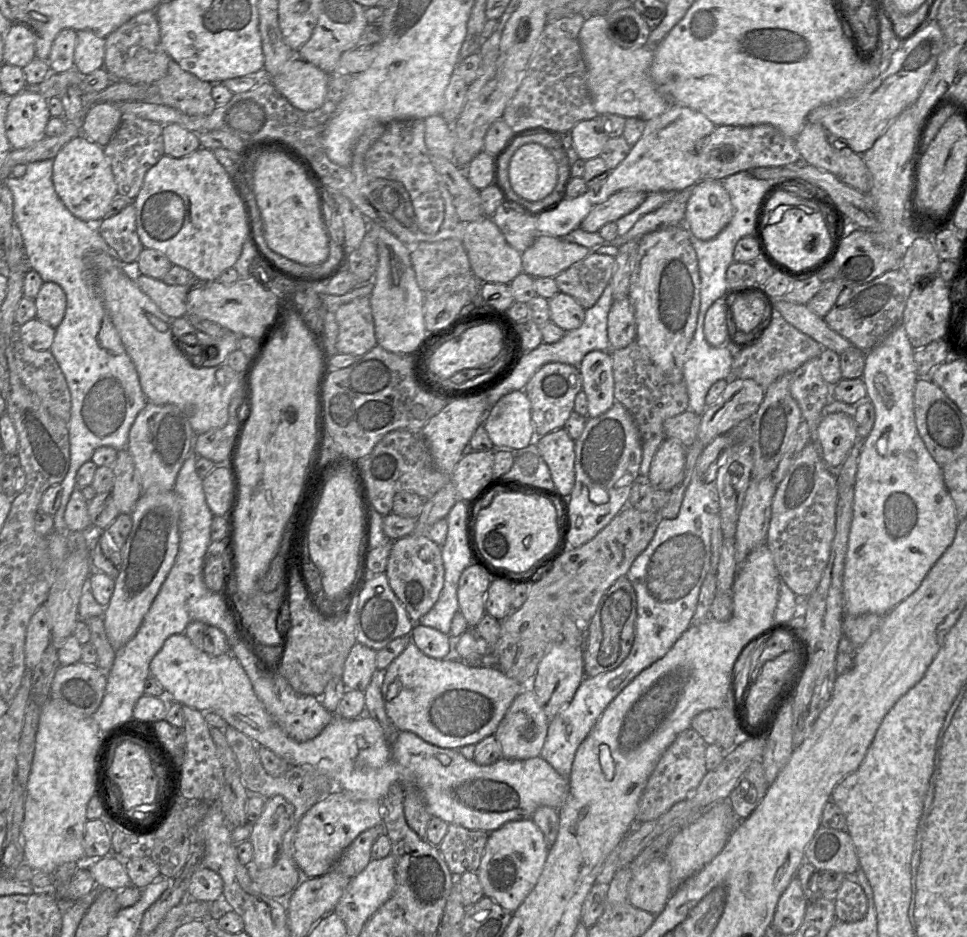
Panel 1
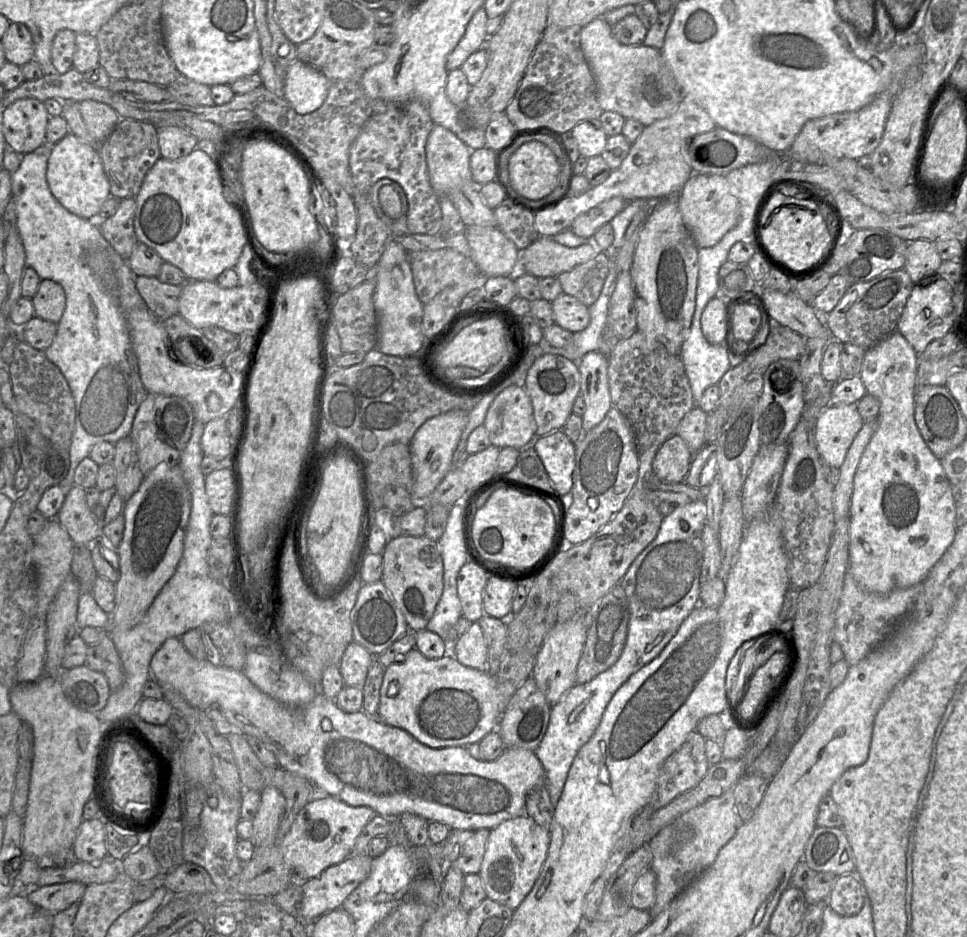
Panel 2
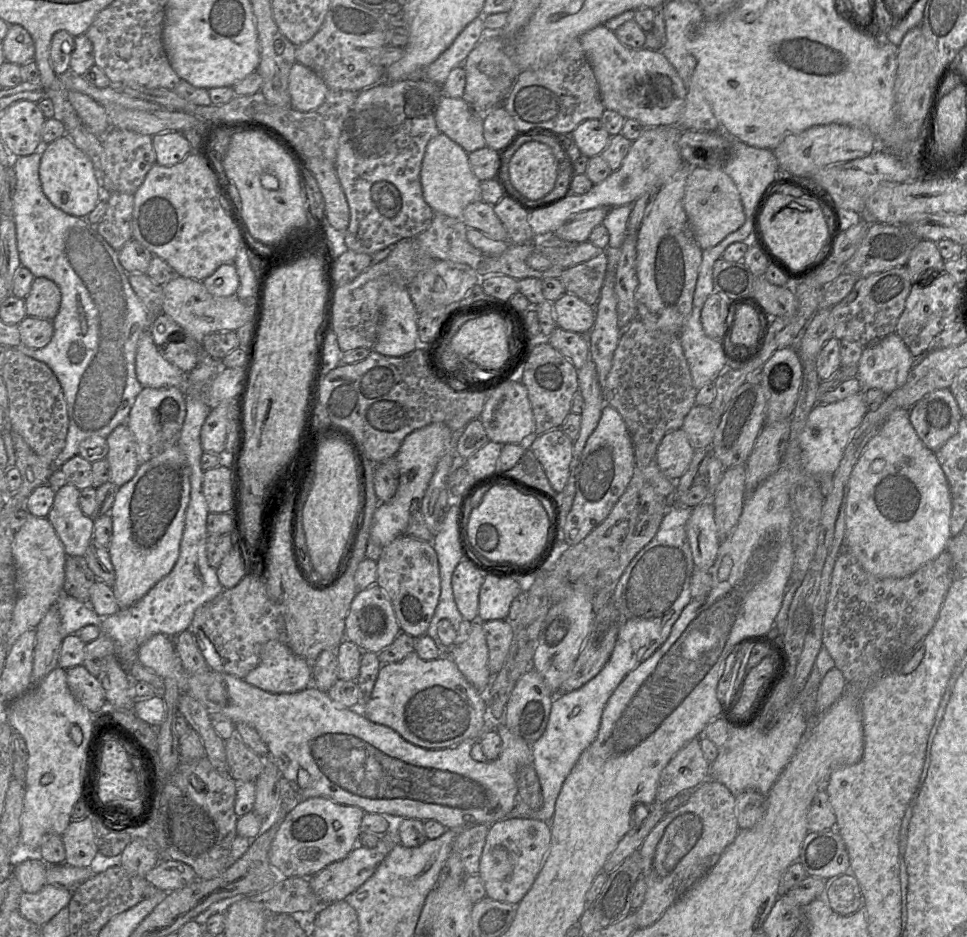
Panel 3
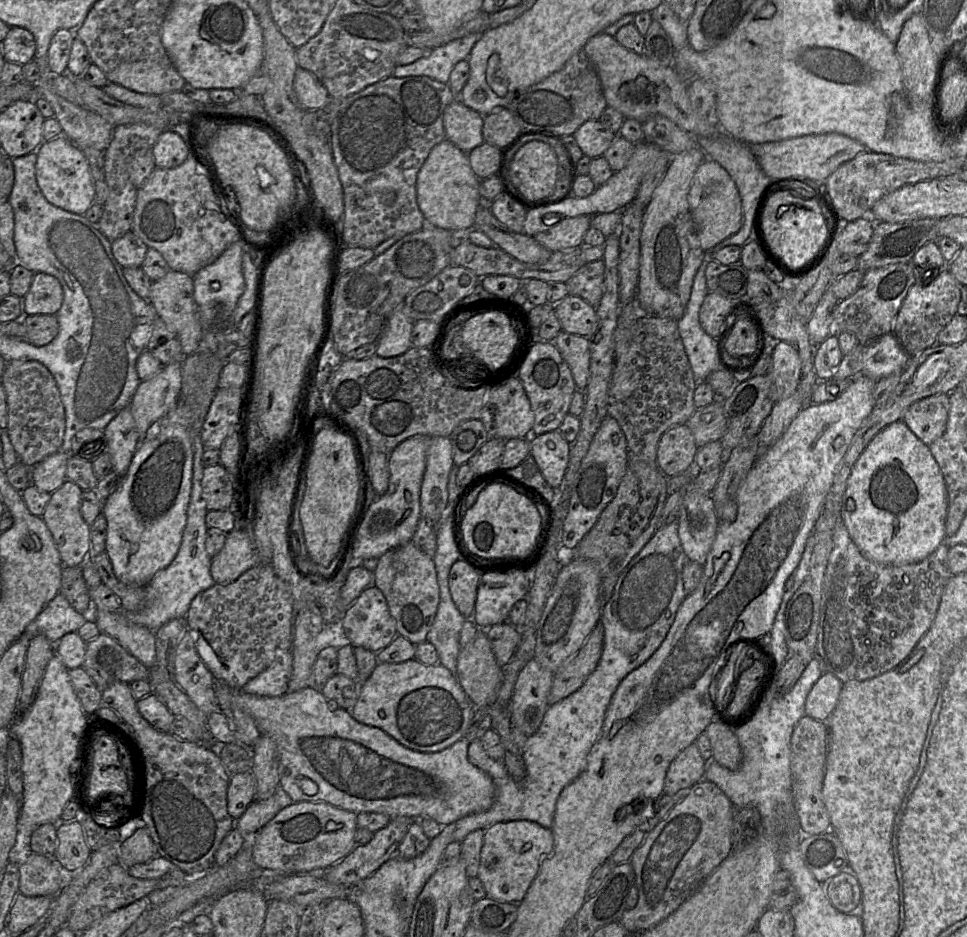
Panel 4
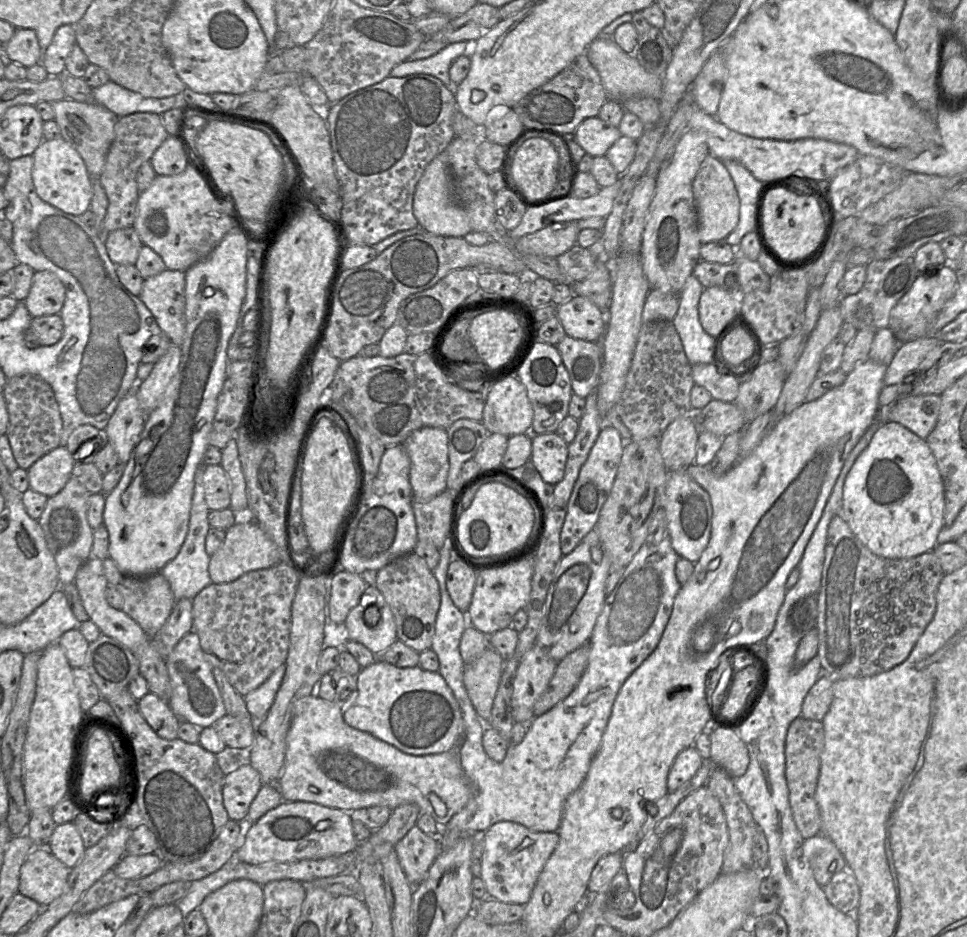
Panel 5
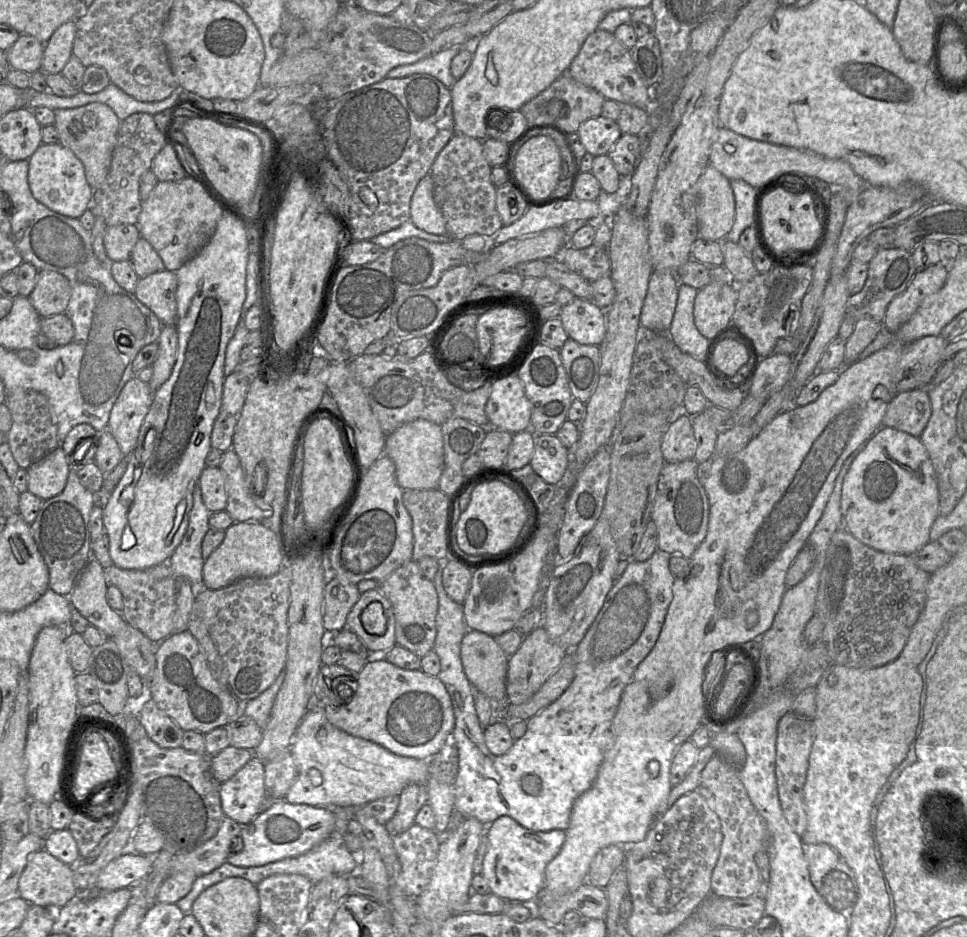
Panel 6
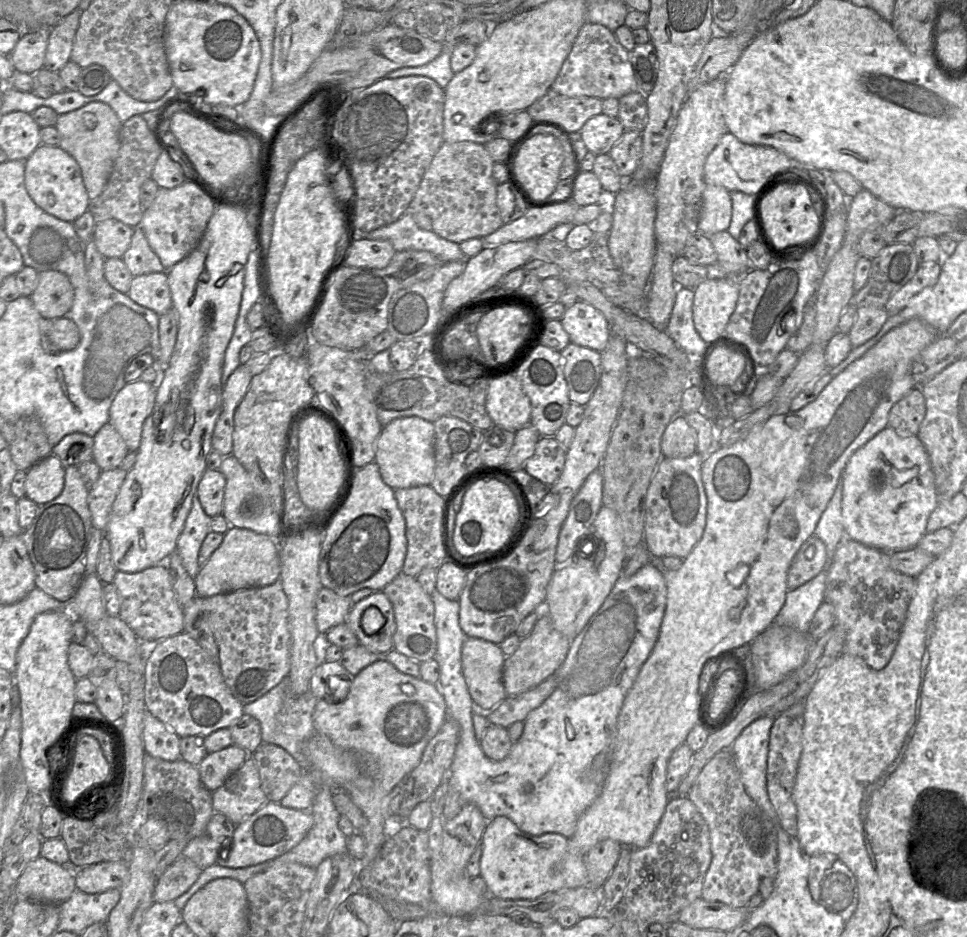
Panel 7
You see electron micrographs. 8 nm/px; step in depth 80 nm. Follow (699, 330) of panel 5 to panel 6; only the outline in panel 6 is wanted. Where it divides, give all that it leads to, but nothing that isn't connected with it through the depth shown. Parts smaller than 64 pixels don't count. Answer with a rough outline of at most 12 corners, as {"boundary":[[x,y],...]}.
{"boundary":[[680,283],[668,332],[685,353],[709,361],[710,339],[694,322],[698,289]]}

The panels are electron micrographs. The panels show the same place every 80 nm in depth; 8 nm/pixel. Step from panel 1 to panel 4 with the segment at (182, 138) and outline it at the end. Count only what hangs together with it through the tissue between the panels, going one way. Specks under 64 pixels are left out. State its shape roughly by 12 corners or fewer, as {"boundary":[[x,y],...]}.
{"boundary":[[162,131],[152,151],[156,167],[181,165],[191,155],[179,134]]}

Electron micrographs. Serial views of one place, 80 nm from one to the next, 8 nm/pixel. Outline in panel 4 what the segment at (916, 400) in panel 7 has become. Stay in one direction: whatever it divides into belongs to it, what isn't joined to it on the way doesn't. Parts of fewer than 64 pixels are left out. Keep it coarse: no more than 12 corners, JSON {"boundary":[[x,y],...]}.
{"boundary":[[949,394],[913,403],[901,420],[929,446],[944,433]]}

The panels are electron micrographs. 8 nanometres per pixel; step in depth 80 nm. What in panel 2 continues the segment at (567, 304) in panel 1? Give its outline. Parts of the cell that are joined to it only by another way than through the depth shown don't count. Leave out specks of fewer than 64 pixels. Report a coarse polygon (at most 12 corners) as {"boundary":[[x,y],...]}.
{"boundary":[[562,293],[551,302],[554,323],[577,333],[590,321],[589,307]]}

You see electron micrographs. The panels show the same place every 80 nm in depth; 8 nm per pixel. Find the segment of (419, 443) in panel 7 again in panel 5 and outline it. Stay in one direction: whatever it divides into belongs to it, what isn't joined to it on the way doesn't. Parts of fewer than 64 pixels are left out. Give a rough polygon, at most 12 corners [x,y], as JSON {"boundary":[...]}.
{"boundary":[[423,427],[403,441],[415,500],[446,490],[446,429]]}

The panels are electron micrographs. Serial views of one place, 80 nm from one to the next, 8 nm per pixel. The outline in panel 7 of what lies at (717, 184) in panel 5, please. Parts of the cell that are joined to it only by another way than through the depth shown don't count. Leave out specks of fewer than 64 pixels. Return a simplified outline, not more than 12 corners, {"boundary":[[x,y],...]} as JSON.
{"boundary":[[706,184],[698,230],[707,236],[726,231],[730,192]]}

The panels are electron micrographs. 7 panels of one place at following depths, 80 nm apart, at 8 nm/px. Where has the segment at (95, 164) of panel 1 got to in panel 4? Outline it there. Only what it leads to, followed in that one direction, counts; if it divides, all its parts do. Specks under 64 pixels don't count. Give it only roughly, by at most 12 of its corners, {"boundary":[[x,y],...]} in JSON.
{"boundary":[[64,135],[38,147],[45,198],[85,215],[95,186],[82,150]]}

